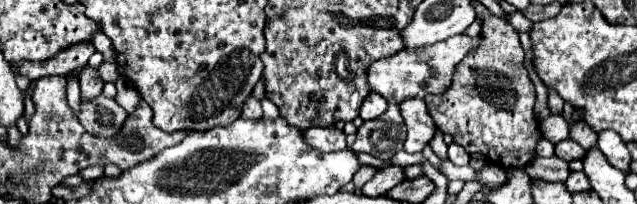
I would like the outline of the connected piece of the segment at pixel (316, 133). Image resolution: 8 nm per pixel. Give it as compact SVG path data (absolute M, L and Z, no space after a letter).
M312 126L302 130L302 138L308 146L320 150L320 152L334 152L334 150L344 150L346 148L346 136L342 130L328 126L328 128L320 128L320 126Z

